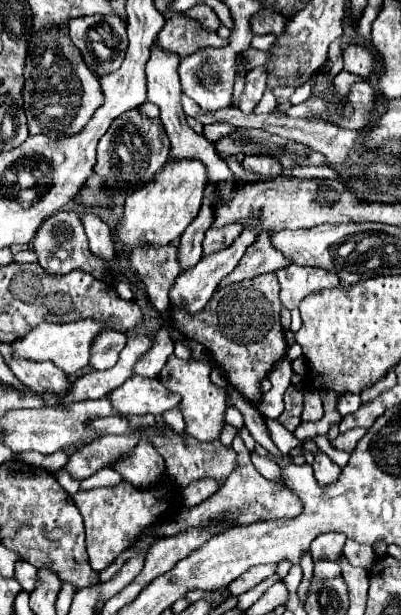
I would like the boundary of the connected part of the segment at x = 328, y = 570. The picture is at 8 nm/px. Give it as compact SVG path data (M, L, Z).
M329 561L315 563L315 575L321 579L331 579L331 577L337 577L339 573L341 573L341 569L337 563L329 563Z

